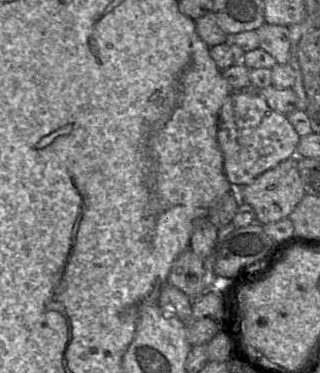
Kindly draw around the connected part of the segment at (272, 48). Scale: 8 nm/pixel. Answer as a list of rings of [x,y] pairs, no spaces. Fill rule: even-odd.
[[[265,22],[256,33],[259,48],[273,56],[277,64],[290,64],[289,27]]]

